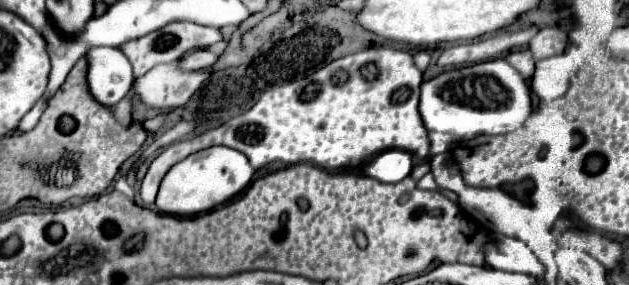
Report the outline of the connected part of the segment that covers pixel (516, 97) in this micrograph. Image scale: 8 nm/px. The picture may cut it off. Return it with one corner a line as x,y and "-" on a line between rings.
498,58
450,70
424,82
420,114
430,134
434,156
482,134
506,134
522,128
532,114
532,98
526,80
504,58

